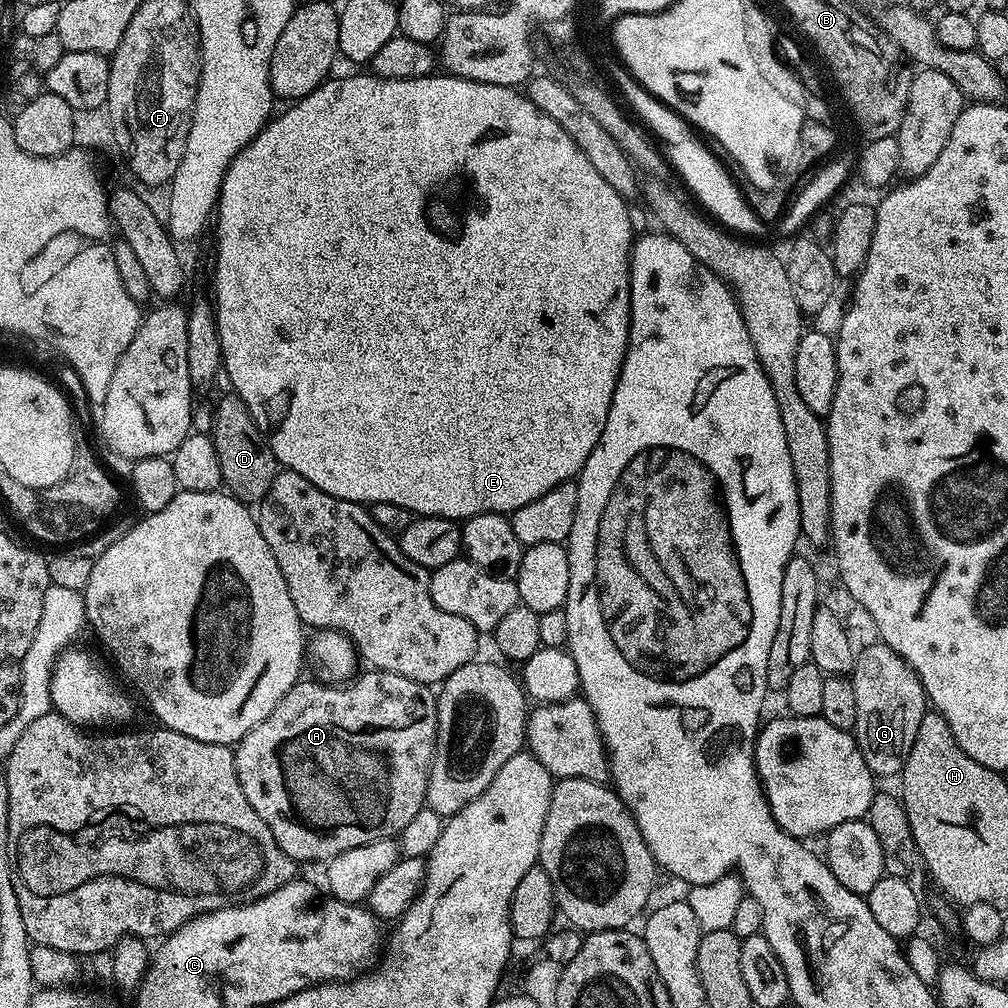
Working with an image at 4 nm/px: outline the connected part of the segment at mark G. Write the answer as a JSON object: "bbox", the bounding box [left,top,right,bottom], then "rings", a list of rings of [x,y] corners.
{"bbox":[850,642,926,778],"rings":[[[883,642],[875,643],[857,651],[856,664],[850,673],[854,702],[858,706],[854,735],[873,777],[896,778],[903,773],[910,746],[914,746],[918,726],[926,711],[926,697],[915,670],[897,652],[890,650],[890,646]]]}

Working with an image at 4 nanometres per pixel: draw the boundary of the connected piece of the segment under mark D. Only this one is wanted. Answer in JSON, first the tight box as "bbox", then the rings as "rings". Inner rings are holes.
{"bbox":[210,392,278,506],"rings":[[[226,392],[215,401],[210,435],[214,450],[218,450],[218,466],[222,466],[222,484],[228,495],[249,506],[259,505],[274,484],[278,465],[242,397]]]}

